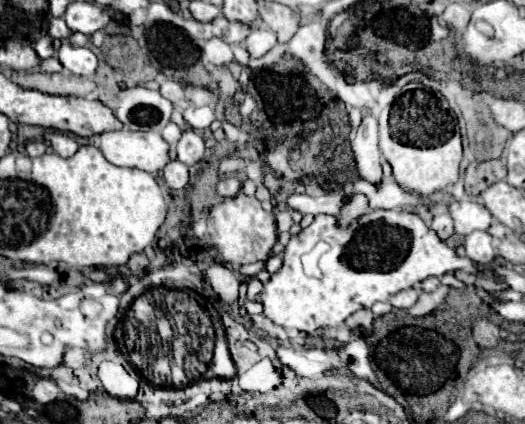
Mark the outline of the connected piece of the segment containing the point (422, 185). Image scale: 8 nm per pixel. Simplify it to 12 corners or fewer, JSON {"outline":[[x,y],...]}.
{"outline":[[380,119],[394,179],[430,195],[458,181],[460,131],[444,143],[400,143]]}

